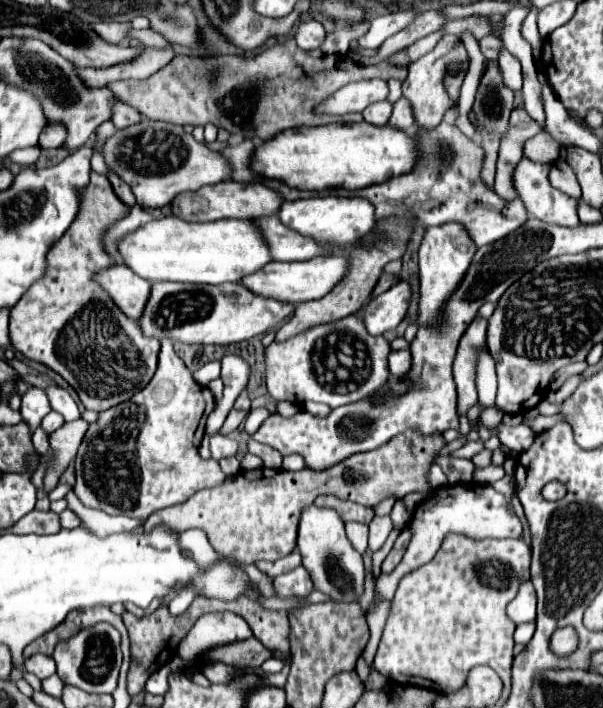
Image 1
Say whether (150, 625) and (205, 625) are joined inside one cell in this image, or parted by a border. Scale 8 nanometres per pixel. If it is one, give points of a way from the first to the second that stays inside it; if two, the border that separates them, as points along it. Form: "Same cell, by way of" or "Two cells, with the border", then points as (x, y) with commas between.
Two cells, with the border (176, 654), (180, 642), (188, 635), (192, 626), (202, 614), (224, 613), (232, 610)

